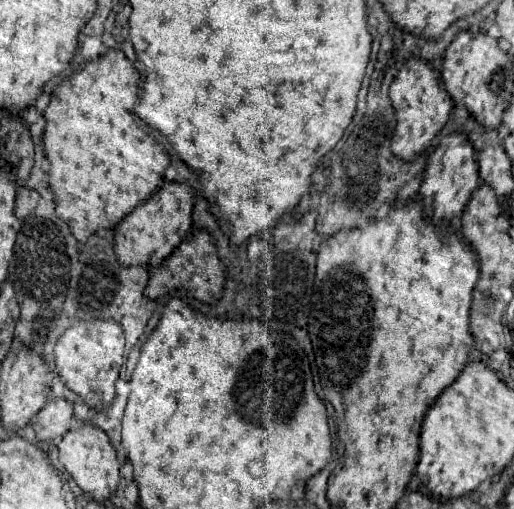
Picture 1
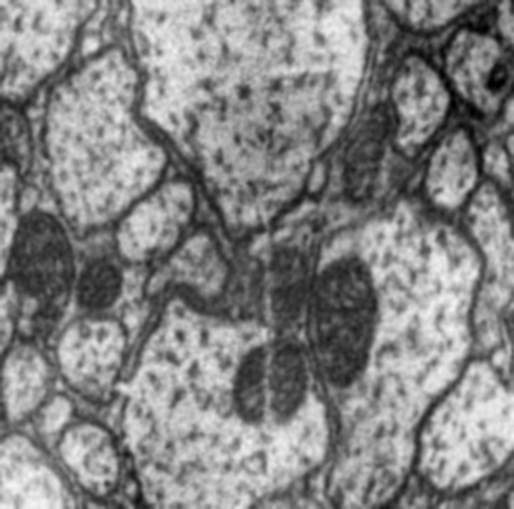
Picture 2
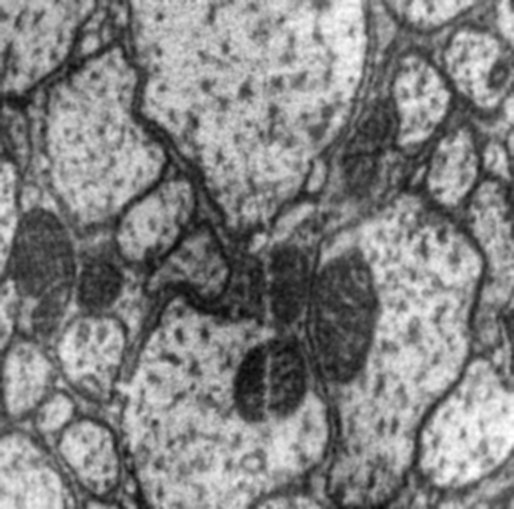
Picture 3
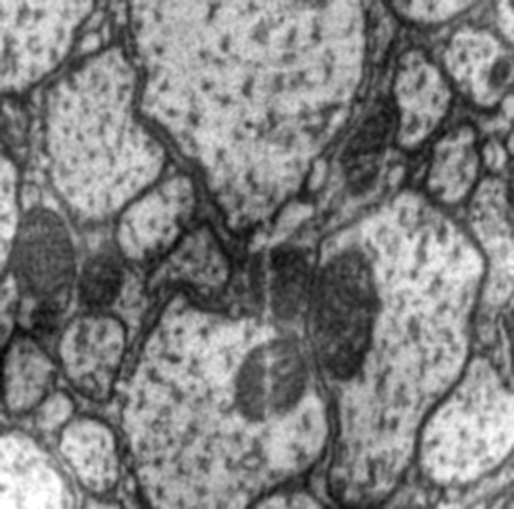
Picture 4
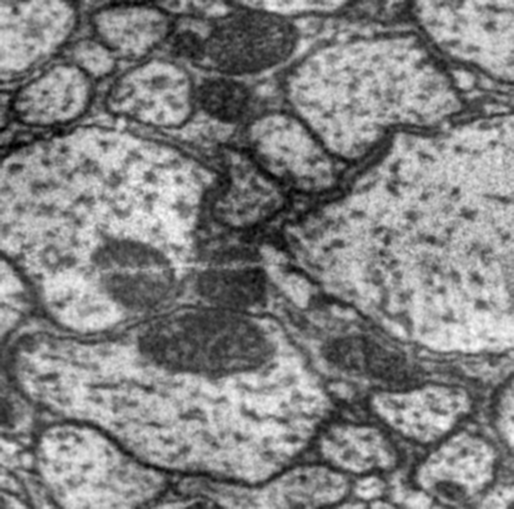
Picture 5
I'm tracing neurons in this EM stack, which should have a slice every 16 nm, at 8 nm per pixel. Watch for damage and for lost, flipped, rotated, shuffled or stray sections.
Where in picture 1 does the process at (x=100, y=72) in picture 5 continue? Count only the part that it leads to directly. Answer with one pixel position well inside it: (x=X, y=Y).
(x=54, y=421)

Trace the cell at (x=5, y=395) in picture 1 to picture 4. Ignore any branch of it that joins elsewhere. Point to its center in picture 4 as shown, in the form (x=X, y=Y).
(x=28, y=371)

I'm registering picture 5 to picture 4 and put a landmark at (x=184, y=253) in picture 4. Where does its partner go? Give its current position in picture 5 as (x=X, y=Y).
(x=256, y=182)

